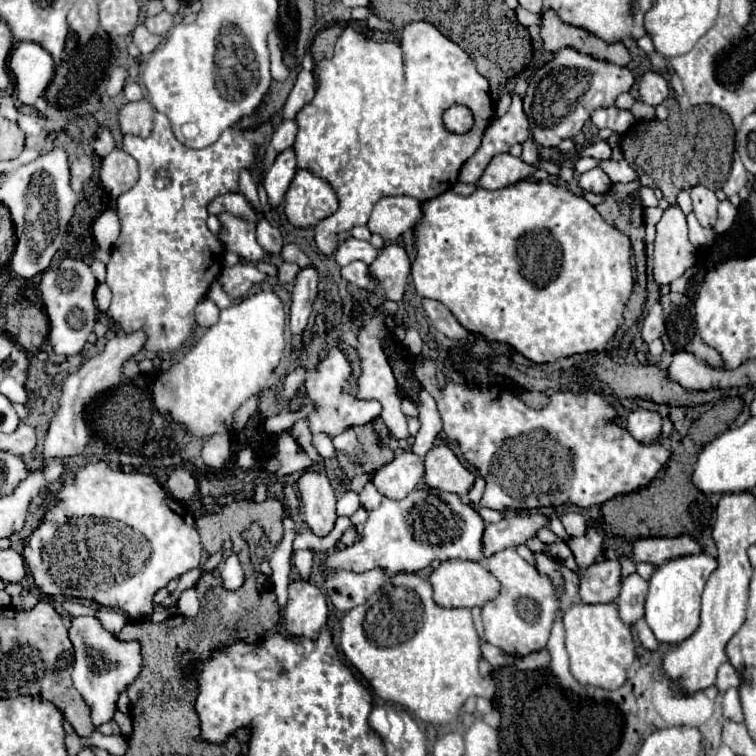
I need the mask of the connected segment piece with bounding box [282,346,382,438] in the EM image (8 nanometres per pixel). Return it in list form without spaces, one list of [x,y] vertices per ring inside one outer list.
[[[334,346],[328,356],[320,362],[318,370],[308,372],[308,370],[294,370],[286,376],[284,380],[284,388],[282,388],[282,396],[292,400],[298,392],[304,392],[318,408],[316,412],[312,412],[308,416],[310,420],[310,430],[312,434],[316,432],[326,432],[330,438],[336,436],[338,432],[342,432],[348,426],[358,426],[358,424],[368,424],[372,420],[376,420],[382,412],[382,406],[377,400],[356,400],[352,394],[346,394],[346,382],[352,378],[352,366],[348,362],[348,358],[342,354],[342,350],[338,346]]]

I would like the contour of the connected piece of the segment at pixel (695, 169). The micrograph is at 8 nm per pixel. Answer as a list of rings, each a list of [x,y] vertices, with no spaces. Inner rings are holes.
[[[674,98],[666,100],[670,110],[668,120],[636,122],[632,130],[622,136],[624,160],[636,170],[652,176],[668,202],[676,202],[676,194],[696,184],[718,190],[728,180],[734,154],[734,126],[728,114],[716,106],[692,106],[682,110]]]

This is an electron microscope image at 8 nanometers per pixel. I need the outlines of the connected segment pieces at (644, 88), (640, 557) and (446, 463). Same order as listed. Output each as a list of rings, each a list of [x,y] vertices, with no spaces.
[[[646,72],[640,80],[640,98],[650,104],[658,106],[668,98],[668,84],[658,72]]]
[[[676,536],[676,538],[638,538],[632,542],[632,560],[634,562],[650,562],[660,566],[672,558],[698,554],[702,546],[692,540],[690,536]]]
[[[444,444],[434,446],[426,454],[424,464],[426,464],[424,482],[430,488],[444,490],[444,492],[456,492],[460,496],[466,496],[470,492],[470,488],[474,486],[474,474]]]

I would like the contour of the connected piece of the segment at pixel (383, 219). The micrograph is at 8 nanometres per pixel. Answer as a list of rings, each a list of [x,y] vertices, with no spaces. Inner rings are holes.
[[[386,196],[374,206],[368,228],[372,234],[380,234],[384,240],[392,242],[412,228],[420,218],[420,200],[410,196]]]

